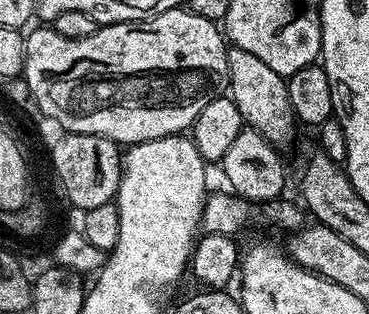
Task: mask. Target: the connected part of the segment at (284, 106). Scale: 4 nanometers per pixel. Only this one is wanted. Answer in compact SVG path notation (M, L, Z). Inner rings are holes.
M236 47L229 49L227 67L229 68L228 92L233 98L235 107L239 107L242 122L248 128L259 131L259 135L263 135L263 139L267 139L272 145L284 147L293 137L293 125L298 124L291 107L291 99L287 95L286 78L271 71L271 67L263 63L263 59L255 59L251 51L243 51Z

